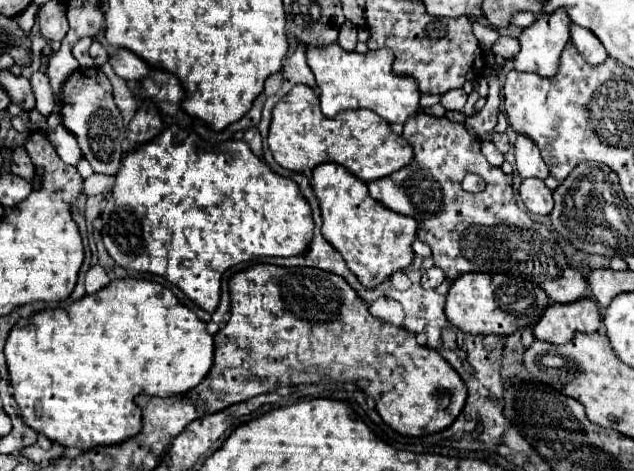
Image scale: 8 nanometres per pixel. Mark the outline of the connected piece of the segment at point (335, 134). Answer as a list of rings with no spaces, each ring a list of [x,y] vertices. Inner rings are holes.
[[[293,86],[273,108],[273,120],[271,120],[271,128],[269,128],[269,150],[275,158],[275,162],[291,172],[301,172],[305,168],[313,170],[319,164],[325,162],[333,162],[339,164],[343,168],[347,168],[351,174],[355,174],[359,180],[363,182],[371,182],[377,178],[385,178],[393,172],[397,172],[399,168],[407,166],[413,158],[413,150],[411,144],[405,142],[403,136],[393,134],[391,126],[377,116],[371,110],[347,110],[347,112],[339,112],[335,118],[325,118],[323,112],[319,110],[319,98],[317,94],[309,88],[309,86]]]

